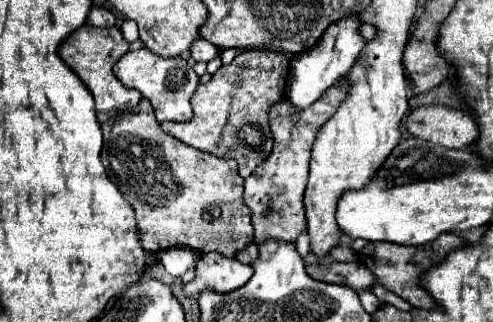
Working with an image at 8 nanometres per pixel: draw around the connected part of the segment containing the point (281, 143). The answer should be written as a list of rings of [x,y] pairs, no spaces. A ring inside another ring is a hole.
[[[332,86],[328,92],[324,92],[312,106],[300,112],[298,122],[292,122],[290,112],[292,104],[286,100],[278,102],[270,110],[270,130],[274,136],[274,150],[268,156],[266,162],[262,162],[252,176],[244,182],[244,202],[248,204],[252,212],[252,226],[254,226],[254,240],[260,244],[266,238],[278,238],[296,242],[300,232],[306,228],[304,218],[304,204],[302,194],[308,180],[308,162],[310,162],[310,150],[314,144],[314,136],[320,130],[320,126],[332,118],[332,114],[338,110],[340,102],[344,100],[346,92],[342,86]]]

